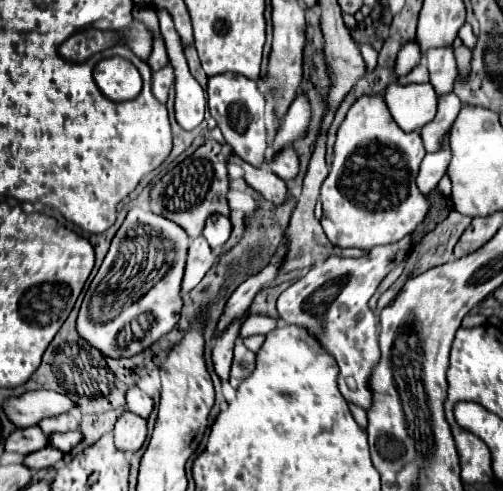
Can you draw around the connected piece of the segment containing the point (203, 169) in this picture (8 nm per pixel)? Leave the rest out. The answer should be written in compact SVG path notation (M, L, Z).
M215 139L205 141L191 157L181 161L175 169L171 169L151 191L151 211L181 223L189 237L201 235L207 217L215 211L221 215L229 215L227 203L229 177L227 177L227 157L223 153L223 145Z

